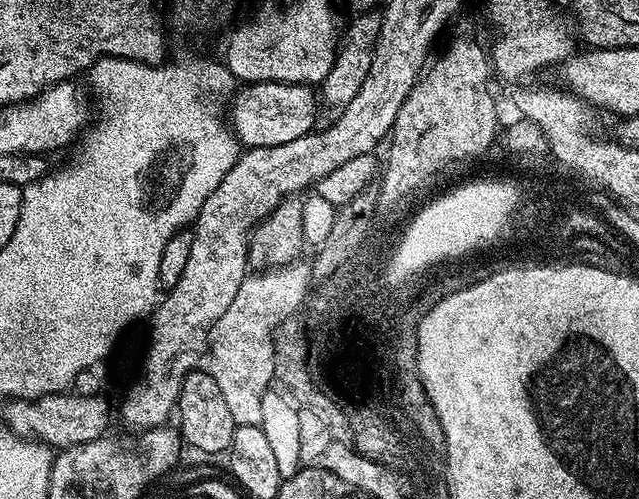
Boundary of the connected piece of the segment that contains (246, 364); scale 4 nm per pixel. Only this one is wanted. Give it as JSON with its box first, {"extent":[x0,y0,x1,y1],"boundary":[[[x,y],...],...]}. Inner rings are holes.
{"extent":[207,263,311,425],"boundary":[[[294,263],[282,265],[279,269],[266,269],[246,275],[239,291],[235,291],[235,299],[231,299],[231,307],[223,311],[222,317],[214,323],[209,332],[209,343],[207,346],[207,361],[209,365],[207,372],[215,383],[219,383],[219,392],[227,402],[231,410],[231,419],[235,419],[237,425],[262,424],[262,404],[264,393],[270,390],[271,382],[274,380],[273,363],[276,357],[276,347],[273,345],[275,327],[301,301],[301,293],[305,293],[305,284],[311,279],[311,269],[308,264]]]}

